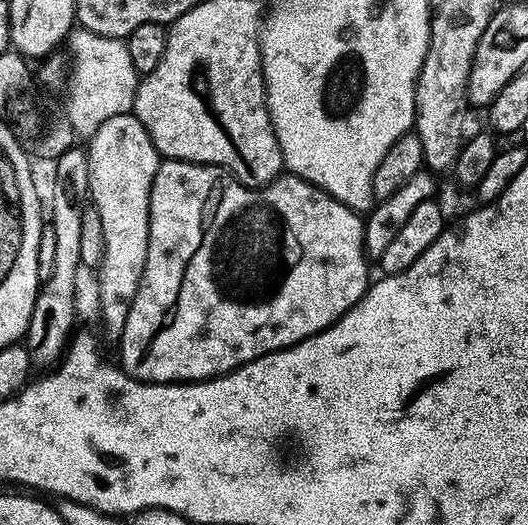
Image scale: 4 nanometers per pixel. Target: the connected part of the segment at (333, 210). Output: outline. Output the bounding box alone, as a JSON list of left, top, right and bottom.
[119,159,371,383]

